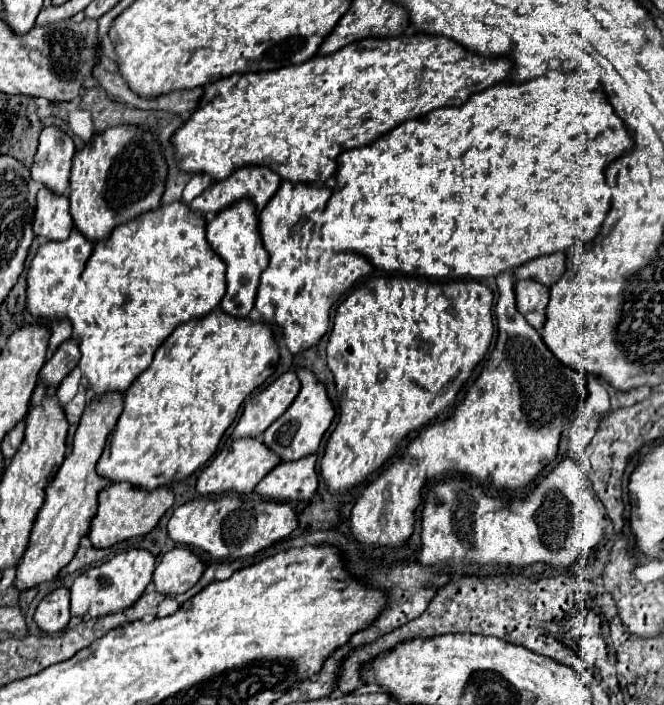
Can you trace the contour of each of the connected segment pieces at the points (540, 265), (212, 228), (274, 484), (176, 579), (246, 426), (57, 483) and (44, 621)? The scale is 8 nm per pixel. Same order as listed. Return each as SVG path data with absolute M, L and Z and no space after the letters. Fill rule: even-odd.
M553 253L545 257L537 257L527 261L525 265L515 269L515 277L519 279L535 279L547 287L557 283L565 271L565 253Z
M242 199L217 213L217 217L213 217L207 223L207 241L227 265L227 293L219 303L219 307L233 317L249 317L257 295L259 275L265 271L269 263L269 253L263 247L257 217L259 215L251 201Z
M303 457L301 461L279 463L255 487L259 495L271 501L301 501L309 499L317 489L317 457Z
M175 547L159 561L153 581L159 593L177 595L191 589L203 575L205 563L187 547Z
M295 371L277 377L269 387L253 395L233 431L233 437L259 437L273 421L277 421L299 393L299 379Z
M107 393L105 397L101 397L101 401L91 401L85 407L81 425L77 427L77 433L73 437L73 449L65 457L57 475L45 489L47 499L37 513L35 525L29 535L29 545L17 563L17 569L15 569L17 575L15 575L13 587L19 593L23 593L31 587L37 587L45 581L53 581L77 553L79 541L81 541L81 537L87 535L91 517L97 513L97 495L101 489L105 489L109 485L109 481L105 477L97 475L95 465L103 453L105 441L107 441L109 433L113 431L121 411L123 411L121 393Z
M65 587L51 591L35 611L35 623L47 633L57 633L65 629L69 617L69 591Z

